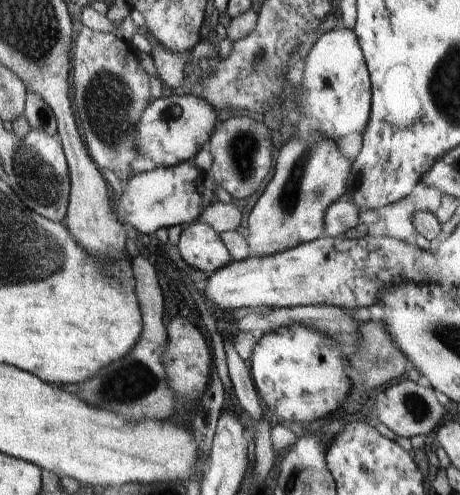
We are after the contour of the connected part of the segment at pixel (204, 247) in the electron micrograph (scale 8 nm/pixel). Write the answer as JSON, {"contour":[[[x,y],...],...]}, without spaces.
{"contour":[[[200,220],[184,226],[177,247],[181,257],[203,273],[215,273],[233,261],[220,235]]]}

